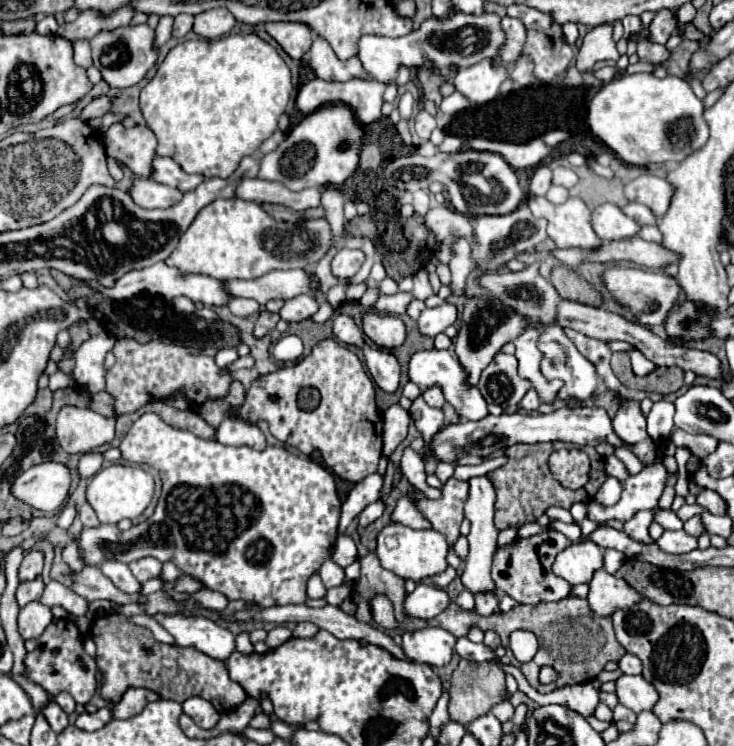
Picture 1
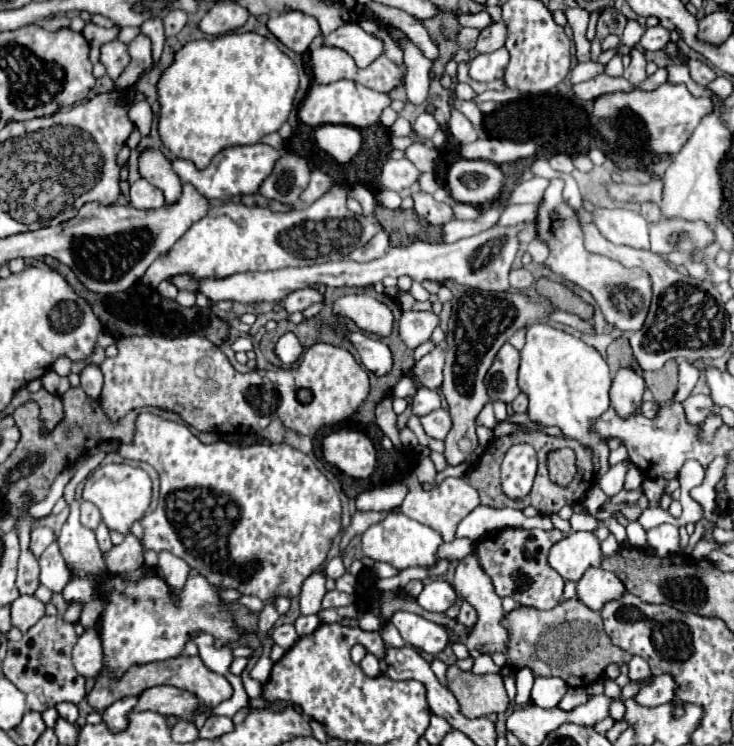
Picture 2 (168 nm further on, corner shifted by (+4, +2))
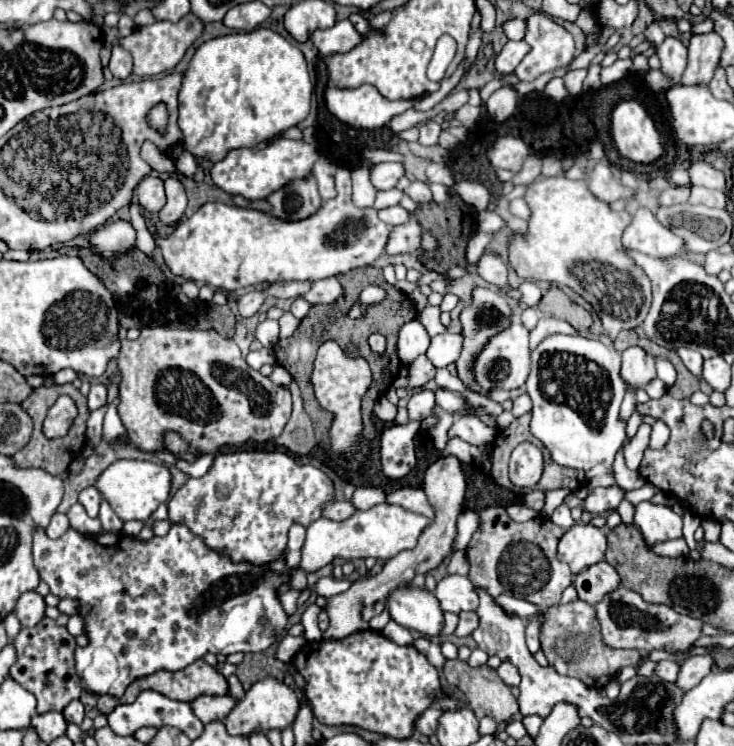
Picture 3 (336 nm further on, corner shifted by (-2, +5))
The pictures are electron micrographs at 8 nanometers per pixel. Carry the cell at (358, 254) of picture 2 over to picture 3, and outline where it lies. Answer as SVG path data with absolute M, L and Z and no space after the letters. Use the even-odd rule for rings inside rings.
M413 217L409 223L405 223L401 227L395 227L391 231L391 237L389 237L389 243L387 243L387 255L419 251L423 233L425 233L425 229L417 221L417 217Z

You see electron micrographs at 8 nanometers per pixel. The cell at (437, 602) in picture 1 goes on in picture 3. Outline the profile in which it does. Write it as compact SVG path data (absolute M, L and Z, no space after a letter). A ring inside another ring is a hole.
M449 575L437 583L435 597L441 603L443 611L461 613L461 611L477 611L479 595L475 593L473 583L463 575Z

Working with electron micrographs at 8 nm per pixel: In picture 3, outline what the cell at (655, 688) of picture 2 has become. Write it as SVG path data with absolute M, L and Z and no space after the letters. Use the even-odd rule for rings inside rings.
M709 645L709 651L707 653L693 655L693 657L689 657L683 663L683 667L679 671L679 679L675 683L677 687L689 691L689 689L693 689L711 671L711 665L715 663L715 655L711 653L711 649L713 649L713 645Z

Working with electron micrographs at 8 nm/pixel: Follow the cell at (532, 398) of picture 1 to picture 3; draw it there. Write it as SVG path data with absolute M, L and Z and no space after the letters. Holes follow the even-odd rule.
M525 393L525 395L519 395L517 399L513 399L513 409L511 409L511 413L515 415L515 417L521 417L523 413L529 413L531 411L531 399L529 399L529 395Z

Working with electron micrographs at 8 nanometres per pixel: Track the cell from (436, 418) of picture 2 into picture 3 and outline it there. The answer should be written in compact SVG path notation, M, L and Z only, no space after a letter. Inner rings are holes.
M459 417L459 419L455 419L453 427L449 429L449 435L457 435L457 437L465 439L467 443L483 449L485 445L493 443L493 439L497 435L497 429L485 425L477 417Z

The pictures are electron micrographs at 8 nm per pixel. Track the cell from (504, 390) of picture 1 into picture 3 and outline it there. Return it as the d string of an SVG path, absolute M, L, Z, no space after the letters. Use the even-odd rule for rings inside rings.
M511 321L507 329L499 331L495 337L491 337L491 341L487 341L487 345L483 345L483 349L479 351L479 357L475 359L473 373L475 373L477 385L485 393L491 389L511 391L511 389L523 387L529 375L529 329L519 321Z

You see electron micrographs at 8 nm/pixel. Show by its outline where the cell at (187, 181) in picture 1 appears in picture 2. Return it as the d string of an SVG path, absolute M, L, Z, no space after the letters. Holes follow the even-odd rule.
M253 144L253 146L233 146L221 150L209 168L197 170L189 160L173 160L171 168L177 172L181 178L181 184L193 184L203 196L207 198L233 198L233 196L243 196L243 194L253 194L259 184L269 176L273 164L285 150L273 150L267 144Z

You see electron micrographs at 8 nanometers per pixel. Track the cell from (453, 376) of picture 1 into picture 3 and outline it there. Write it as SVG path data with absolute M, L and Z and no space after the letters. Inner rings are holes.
M447 331L431 339L431 345L425 355L435 367L447 367L449 363L455 363L459 359L461 347L463 347L463 335Z

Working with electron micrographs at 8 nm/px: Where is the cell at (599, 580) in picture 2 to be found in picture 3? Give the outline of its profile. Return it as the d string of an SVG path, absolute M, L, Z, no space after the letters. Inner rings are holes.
M599 561L587 569L583 569L581 573L577 573L573 585L579 593L579 599L595 605L597 601L603 599L603 595L611 593L617 585L621 583L617 571L607 563L607 561Z

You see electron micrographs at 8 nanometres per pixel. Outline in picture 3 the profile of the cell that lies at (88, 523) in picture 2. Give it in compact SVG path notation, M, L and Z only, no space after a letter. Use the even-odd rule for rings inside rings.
M87 487L79 493L79 503L85 507L89 517L99 515L99 503L101 503L101 493L95 487Z

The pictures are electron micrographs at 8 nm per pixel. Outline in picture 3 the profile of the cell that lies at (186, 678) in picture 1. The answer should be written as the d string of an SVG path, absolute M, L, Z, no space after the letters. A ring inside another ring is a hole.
M197 659L195 663L191 663L191 665L189 665L187 669L183 669L183 671L175 671L175 673L171 673L171 671L159 671L159 673L155 673L155 675L149 675L149 677L143 677L143 679L133 681L133 683L127 687L127 691L125 691L125 695L123 695L121 699L115 699L115 697L111 697L111 695L103 695L103 697L99 697L99 701L97 701L97 709L99 709L103 715L109 715L117 705L133 703L133 701L137 699L137 695L139 695L141 691L145 691L145 689L153 689L153 691L157 691L157 693L163 693L163 695L169 697L169 699L193 701L195 697L201 697L201 695L225 695L227 689L229 689L229 685L227 685L225 677L223 677L215 667L211 667L211 665L205 663L203 659Z

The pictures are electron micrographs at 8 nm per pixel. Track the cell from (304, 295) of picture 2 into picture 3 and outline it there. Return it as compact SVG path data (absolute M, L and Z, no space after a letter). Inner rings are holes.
M327 277L321 281L315 281L313 287L303 295L311 305L317 303L333 303L343 295L343 287L337 281L337 277Z

